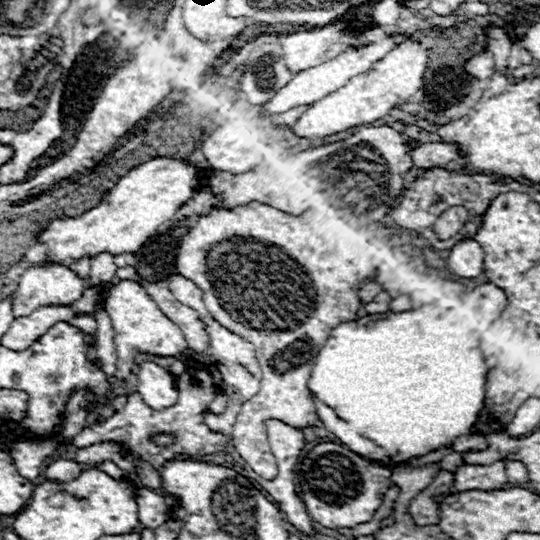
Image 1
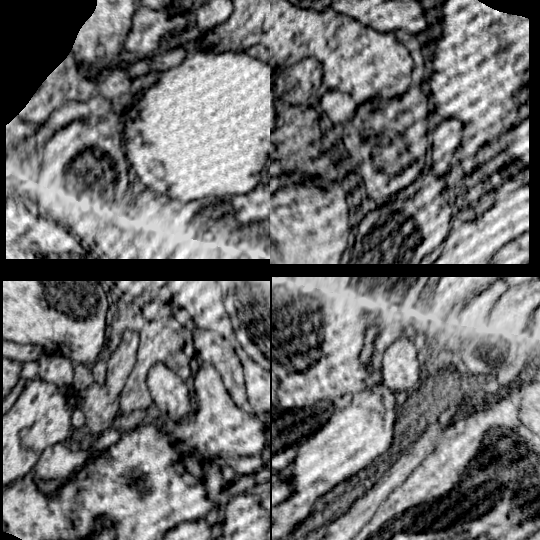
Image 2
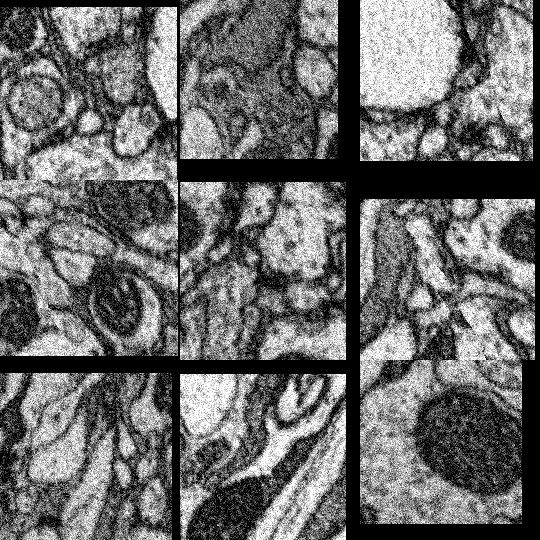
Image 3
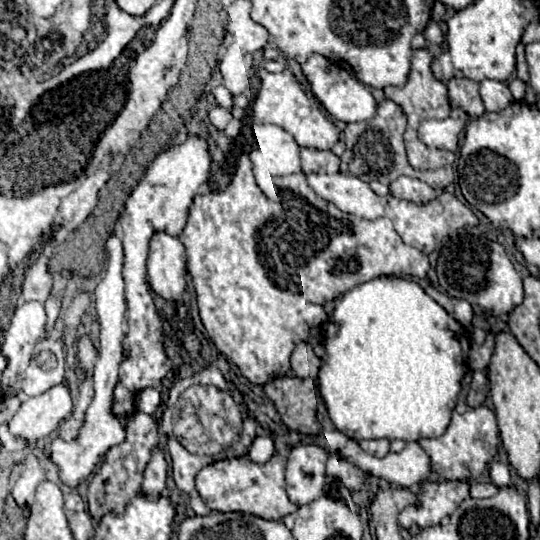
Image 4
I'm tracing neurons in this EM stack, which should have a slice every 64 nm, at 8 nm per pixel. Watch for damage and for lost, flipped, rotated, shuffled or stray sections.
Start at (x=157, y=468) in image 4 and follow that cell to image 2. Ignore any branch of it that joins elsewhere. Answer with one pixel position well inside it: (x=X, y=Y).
(x=445, y=143)

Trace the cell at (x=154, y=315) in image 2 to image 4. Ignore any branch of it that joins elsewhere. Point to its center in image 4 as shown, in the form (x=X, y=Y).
(x=406, y=189)

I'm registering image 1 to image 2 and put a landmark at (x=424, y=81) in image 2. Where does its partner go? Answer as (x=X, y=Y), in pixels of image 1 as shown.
(x=508, y=178)

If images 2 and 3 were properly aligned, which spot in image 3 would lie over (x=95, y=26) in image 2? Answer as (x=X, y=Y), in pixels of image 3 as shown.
(x=514, y=59)

